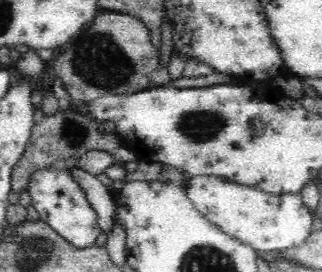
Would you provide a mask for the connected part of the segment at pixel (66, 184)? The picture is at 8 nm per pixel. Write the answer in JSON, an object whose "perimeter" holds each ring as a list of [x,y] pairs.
{"perimeter":[[[44,166],[30,176],[26,187],[31,205],[38,211],[38,220],[48,223],[58,235],[78,248],[86,248],[96,242],[102,232],[97,212],[91,207],[80,185],[70,176],[69,169],[54,170]]]}

